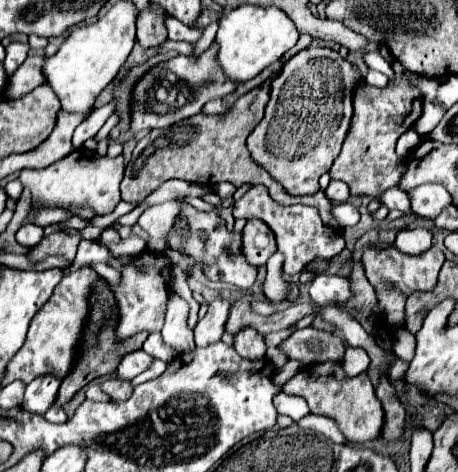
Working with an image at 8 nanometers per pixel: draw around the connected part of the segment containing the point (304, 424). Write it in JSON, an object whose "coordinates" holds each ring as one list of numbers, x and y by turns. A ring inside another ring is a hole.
{"coordinates":[[308,414,308,416,300,418,300,420,296,422,296,426,300,426,300,428,312,428,312,430,316,430,316,432,324,434,326,438,330,438,332,442,338,442,338,444,344,444,344,442,346,442,346,440,344,440,344,436,340,434,338,426,336,426,332,420,322,418,322,416]]}

